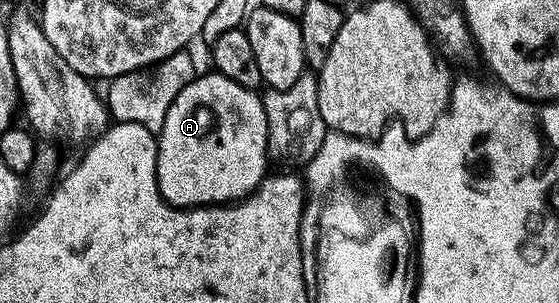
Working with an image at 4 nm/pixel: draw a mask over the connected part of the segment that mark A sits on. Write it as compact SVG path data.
M200 73L169 104L153 153L155 187L172 208L215 208L246 198L269 174L262 97L220 74Z

